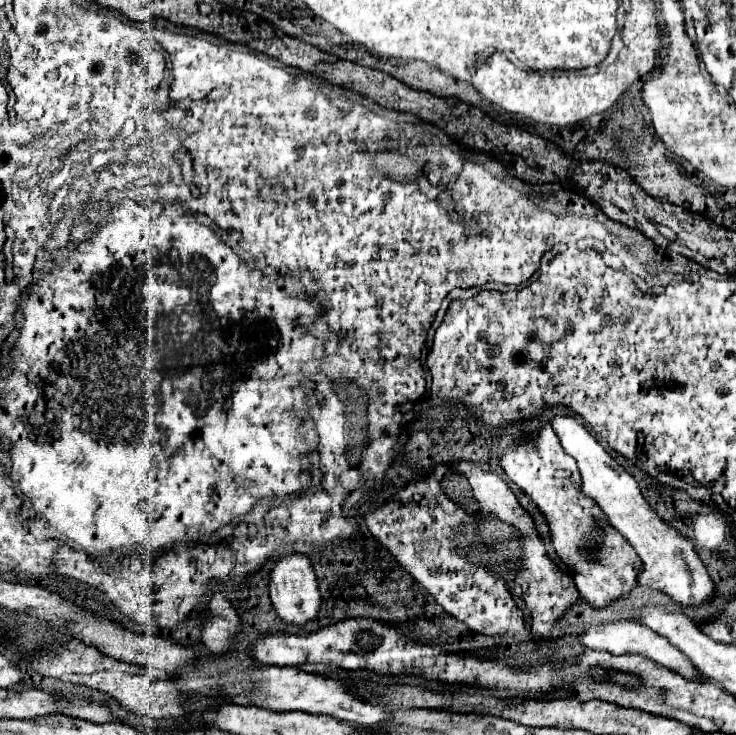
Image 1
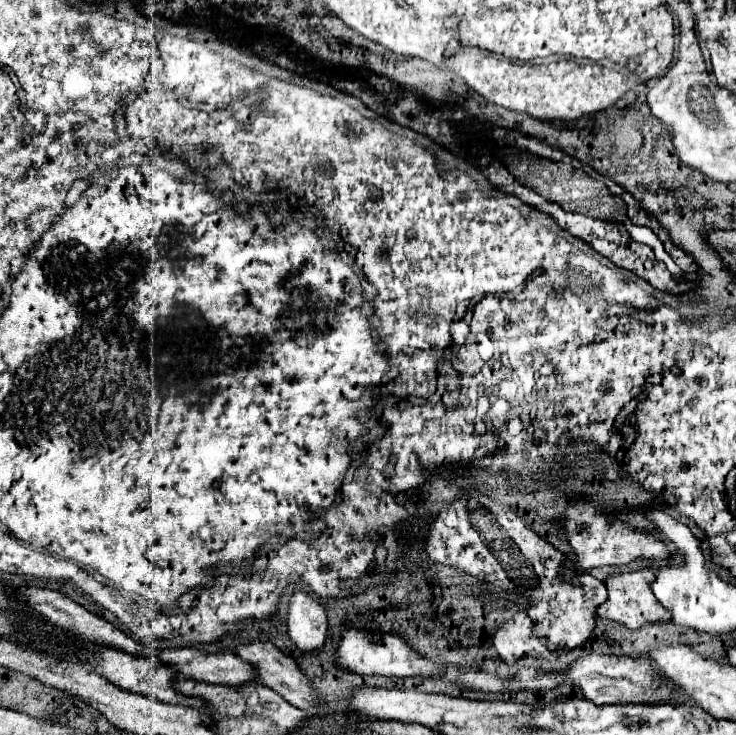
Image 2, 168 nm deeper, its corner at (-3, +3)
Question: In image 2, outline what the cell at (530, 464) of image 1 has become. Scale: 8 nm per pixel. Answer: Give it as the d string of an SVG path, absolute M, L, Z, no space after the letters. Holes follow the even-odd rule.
M650 569L608 577L608 581L606 581L608 601L598 607L598 617L608 617L616 623L626 625L628 629L640 629L640 627L652 625L652 623L670 623L672 621L670 611L660 605L660 601L654 597L654 593L650 589L650 583L654 583L654 581L656 581L656 575Z

